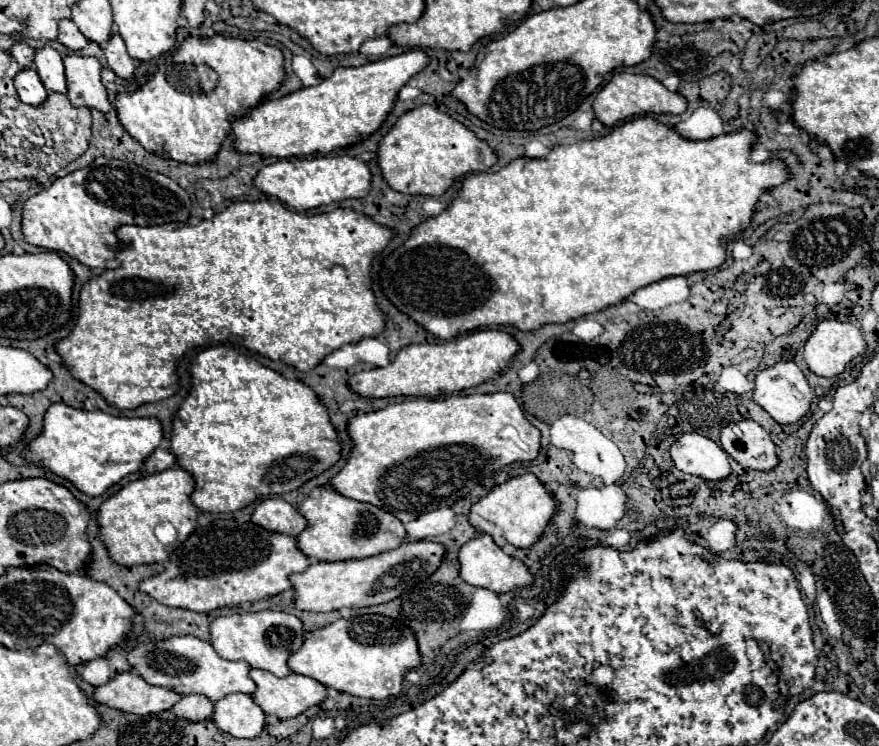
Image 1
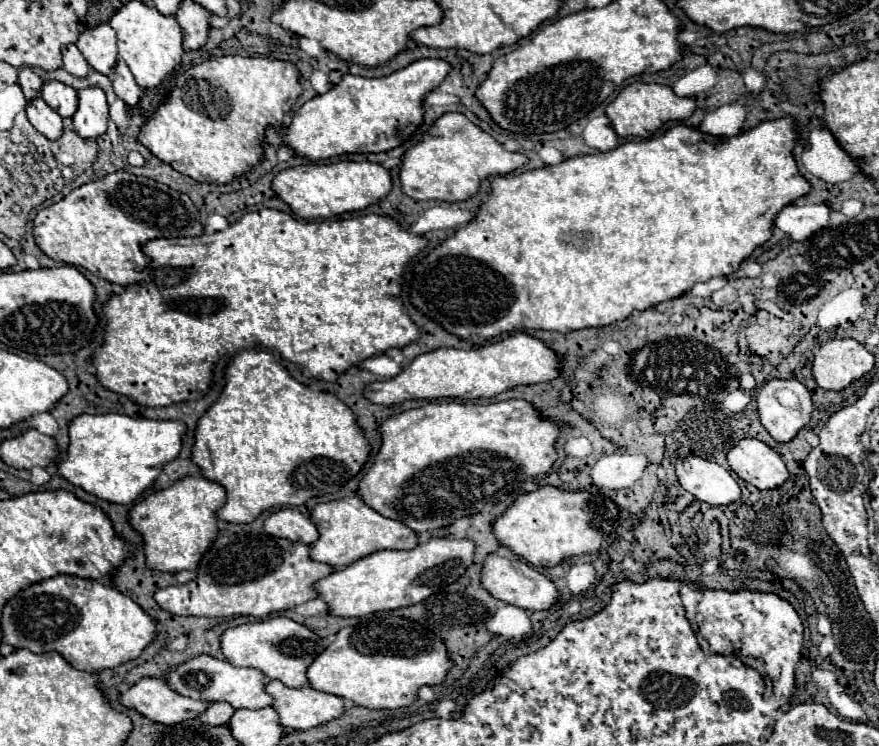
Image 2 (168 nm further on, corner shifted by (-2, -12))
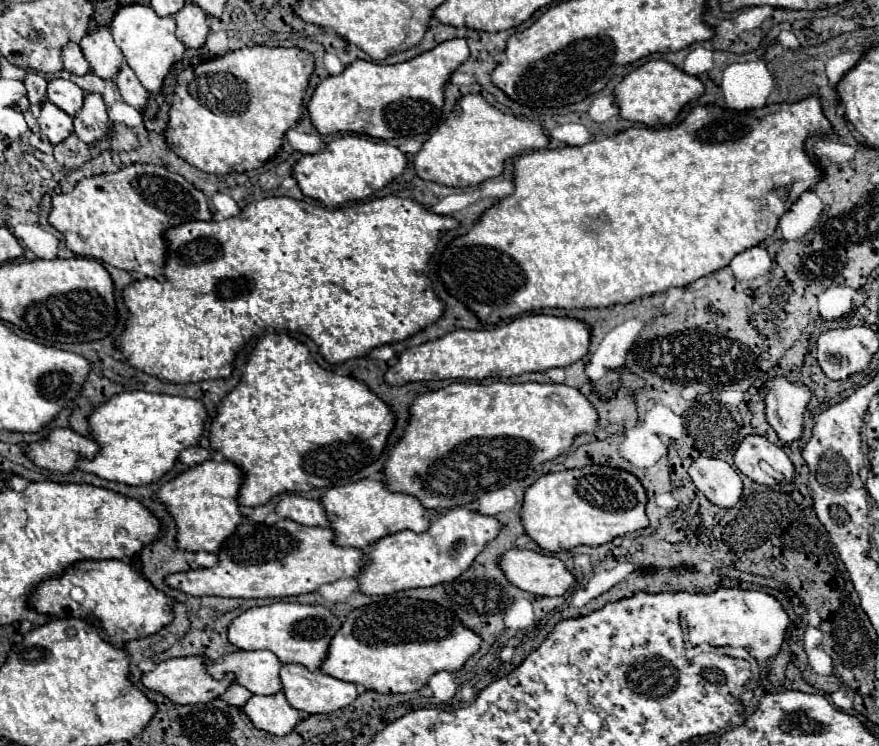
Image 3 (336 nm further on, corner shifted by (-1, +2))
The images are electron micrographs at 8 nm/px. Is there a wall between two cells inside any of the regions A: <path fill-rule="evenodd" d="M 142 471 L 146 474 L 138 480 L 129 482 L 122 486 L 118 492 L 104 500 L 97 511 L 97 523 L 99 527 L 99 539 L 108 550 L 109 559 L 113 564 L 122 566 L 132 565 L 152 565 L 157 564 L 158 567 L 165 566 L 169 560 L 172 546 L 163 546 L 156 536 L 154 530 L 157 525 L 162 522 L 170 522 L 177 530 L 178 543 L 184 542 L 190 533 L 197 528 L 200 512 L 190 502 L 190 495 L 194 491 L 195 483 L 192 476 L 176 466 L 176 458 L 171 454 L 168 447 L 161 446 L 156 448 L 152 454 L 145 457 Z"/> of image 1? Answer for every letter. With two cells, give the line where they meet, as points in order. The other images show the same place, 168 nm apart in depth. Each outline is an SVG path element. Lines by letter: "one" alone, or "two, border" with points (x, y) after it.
A: two, border (175, 466), (160, 471), (146, 475)

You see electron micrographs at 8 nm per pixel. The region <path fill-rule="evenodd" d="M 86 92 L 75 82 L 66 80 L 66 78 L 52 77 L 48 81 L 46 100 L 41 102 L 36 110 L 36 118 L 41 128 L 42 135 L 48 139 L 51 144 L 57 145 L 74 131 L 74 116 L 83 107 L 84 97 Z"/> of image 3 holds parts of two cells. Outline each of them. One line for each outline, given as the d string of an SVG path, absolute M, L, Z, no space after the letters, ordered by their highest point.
M54 76L48 81L46 99L71 117L81 110L85 96L86 92L71 80Z
M49 99L41 102L36 110L36 116L42 135L51 144L57 145L61 141L65 141L65 138L74 131L74 117L63 112Z

